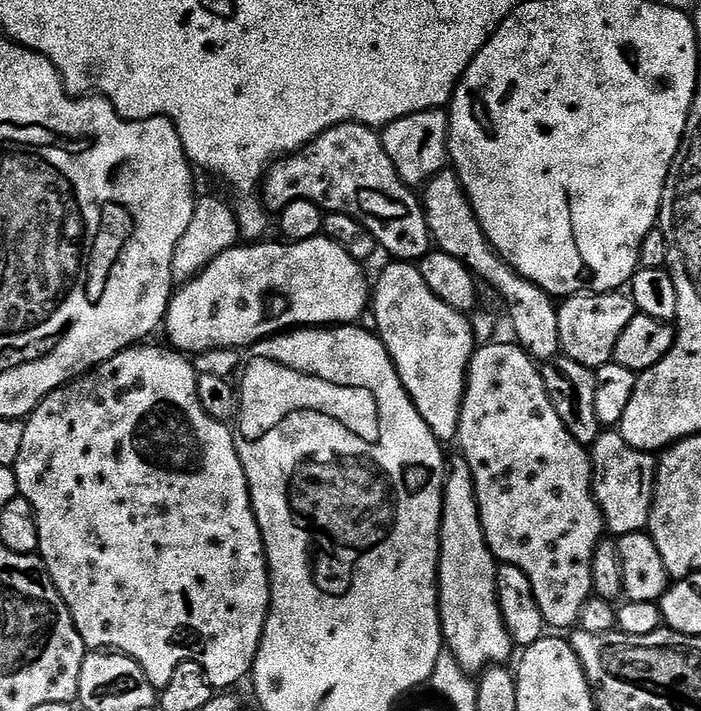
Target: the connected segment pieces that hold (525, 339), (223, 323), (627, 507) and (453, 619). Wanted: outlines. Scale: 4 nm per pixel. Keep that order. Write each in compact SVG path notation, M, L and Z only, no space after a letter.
M442 171L423 185L422 203L428 235L432 237L435 247L462 261L483 283L485 280L494 291L500 292L501 298L508 303L508 316L512 319L512 332L516 335L513 336L515 343L537 362L553 360L561 355L557 301L534 282L519 276L492 249L482 226L476 220L474 210L468 204L468 195L464 193L464 187L460 185L455 171Z
M321 234L312 239L304 239L291 242L252 242L249 244L237 244L228 251L216 256L214 262L210 263L199 273L192 277L182 287L179 287L168 303L168 312L164 319L164 331L168 334L168 341L175 351L184 354L199 354L208 351L234 350L255 344L259 340L267 339L269 336L277 335L282 331L301 327L321 326L348 326L357 323L363 312L367 311L370 304L370 282L368 284L359 261L346 254L346 250L338 246L336 242Z
M604 430L590 446L590 459L592 493L600 507L605 529L616 538L645 531L656 493L657 457L630 446L619 430Z
M463 455L449 459L444 478L444 509L440 519L440 628L444 631L447 651L461 664L465 672L480 674L492 665L507 665L514 645L504 625L500 613L500 603L496 593L496 570L498 561L493 556L482 530L480 507L476 501L474 474L464 461Z

